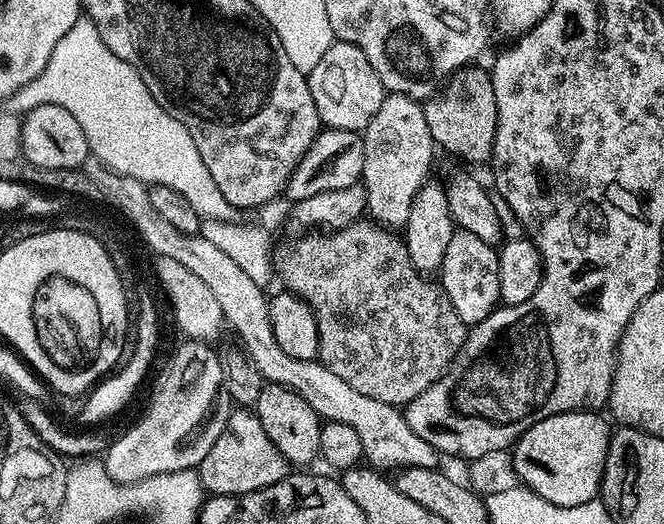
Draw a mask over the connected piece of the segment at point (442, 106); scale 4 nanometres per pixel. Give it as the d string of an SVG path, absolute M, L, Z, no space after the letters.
M480 66L459 68L439 91L423 101L422 107L433 145L440 147L441 144L450 155L468 164L487 165L492 158L494 134L498 126L498 106L489 69L476 67Z

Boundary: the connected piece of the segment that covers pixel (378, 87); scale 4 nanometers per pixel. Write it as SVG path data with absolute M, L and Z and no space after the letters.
M341 40L332 43L326 54L322 54L318 66L314 66L314 70L310 70L306 75L314 106L324 128L360 132L370 122L370 118L374 118L386 95L386 90L378 74L374 74L374 66L370 66L366 54L362 54L358 46Z

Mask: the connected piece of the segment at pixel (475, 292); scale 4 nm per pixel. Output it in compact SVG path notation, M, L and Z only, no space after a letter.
M453 231L450 246L446 246L446 258L442 258L438 283L464 324L471 326L482 322L501 303L500 257L497 249L474 234Z

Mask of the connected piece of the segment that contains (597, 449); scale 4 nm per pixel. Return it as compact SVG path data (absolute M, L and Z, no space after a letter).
M596 410L559 412L542 422L532 424L530 430L521 434L510 452L519 483L534 494L546 498L546 502L554 502L563 508L582 506L582 502L597 499L601 495L600 484L604 480L604 463L610 439L610 427L600 415Z

